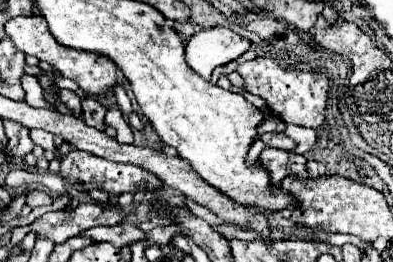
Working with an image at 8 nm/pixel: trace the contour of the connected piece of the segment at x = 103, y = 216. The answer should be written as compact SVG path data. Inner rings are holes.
M96 203L78 205L76 209L62 209L44 213L40 219L30 223L30 233L36 237L48 237L56 245L64 243L70 237L76 237L80 231L96 225L116 225L124 213L114 207L100 207Z

